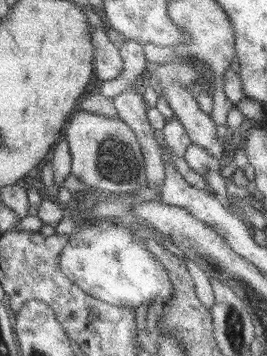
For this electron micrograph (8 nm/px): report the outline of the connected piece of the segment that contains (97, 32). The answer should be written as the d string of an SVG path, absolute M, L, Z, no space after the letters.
M90 25L91 42L94 46L94 75L101 81L115 81L123 76L123 66L119 43L113 42L109 34L101 28Z

